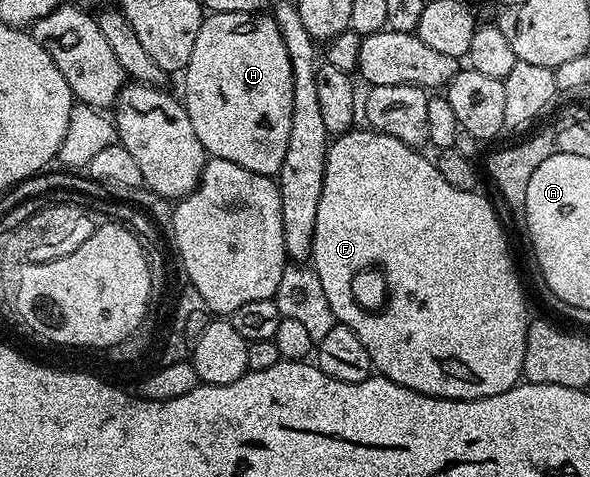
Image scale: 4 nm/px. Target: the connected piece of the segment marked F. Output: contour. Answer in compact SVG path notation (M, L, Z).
M350 129L336 136L329 144L329 151L325 154L325 176L323 177L323 193L319 197L319 213L315 213L315 237L313 238L313 254L311 256L311 266L315 273L319 273L319 282L323 285L323 293L327 293L327 305L331 305L331 313L334 320L343 325L347 325L347 329L351 329L355 333L355 337L359 337L359 341L363 341L363 349L367 349L367 357L371 357L376 374L384 375L393 383L403 385L412 391L418 391L420 395L434 395L437 399L486 399L492 395L503 393L507 389L516 387L522 382L523 376L523 349L527 345L527 329L531 322L531 314L529 315L529 307L525 304L525 291L521 288L521 279L517 276L517 271L513 268L513 259L509 256L509 243L505 240L505 231L501 228L501 223L497 220L497 211L484 199L483 196L477 195L476 190L464 191L463 189L455 189L443 179L443 175L437 168L436 162L432 158L430 160L418 148L409 147L403 141L399 141L390 135L384 135L372 129L364 129L365 131L357 131L358 129Z

